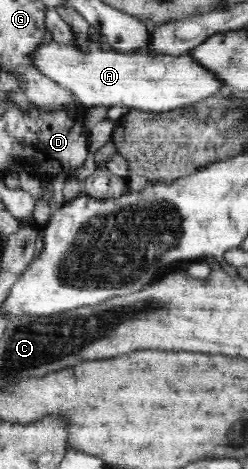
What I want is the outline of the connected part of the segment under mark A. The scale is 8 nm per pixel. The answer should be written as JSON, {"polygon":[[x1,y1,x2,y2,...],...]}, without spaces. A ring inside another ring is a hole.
{"polygon":[[52,40,37,49,30,65,75,94,87,109,122,106,141,112,163,113,198,104,200,100,217,95,217,92,224,92,226,87,224,79,189,53,175,57,174,54,142,52,124,54,113,49,103,51,97,48,83,52,73,44]]}

